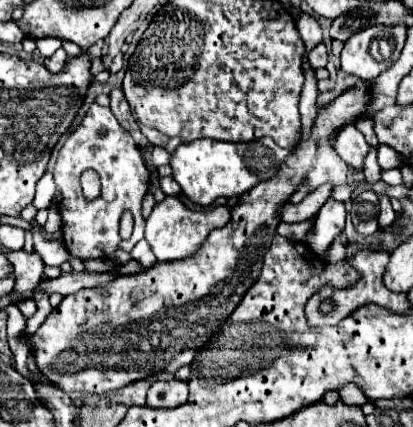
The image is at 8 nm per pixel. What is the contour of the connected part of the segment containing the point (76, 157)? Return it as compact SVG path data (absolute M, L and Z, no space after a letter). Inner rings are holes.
M92 103L88 113L84 115L82 123L76 127L76 131L72 131L66 139L66 143L62 145L60 153L58 153L58 161L54 167L54 181L58 191L62 193L60 199L60 215L62 215L62 241L68 249L70 255L80 257L80 259L88 259L88 257L112 257L112 253L116 249L124 249L124 251L132 251L132 247L144 239L144 217L142 217L142 201L148 193L148 169L146 163L140 155L138 145L134 143L134 139L130 137L130 133L126 129L120 127L120 123L116 121L116 117L112 115L110 107L102 107L98 103ZM84 169L96 169L102 181L102 193L98 199L94 201L86 201L82 195L82 187L80 187L80 175ZM130 211L134 215L134 233L128 241L124 241L120 237L120 219L122 215Z

